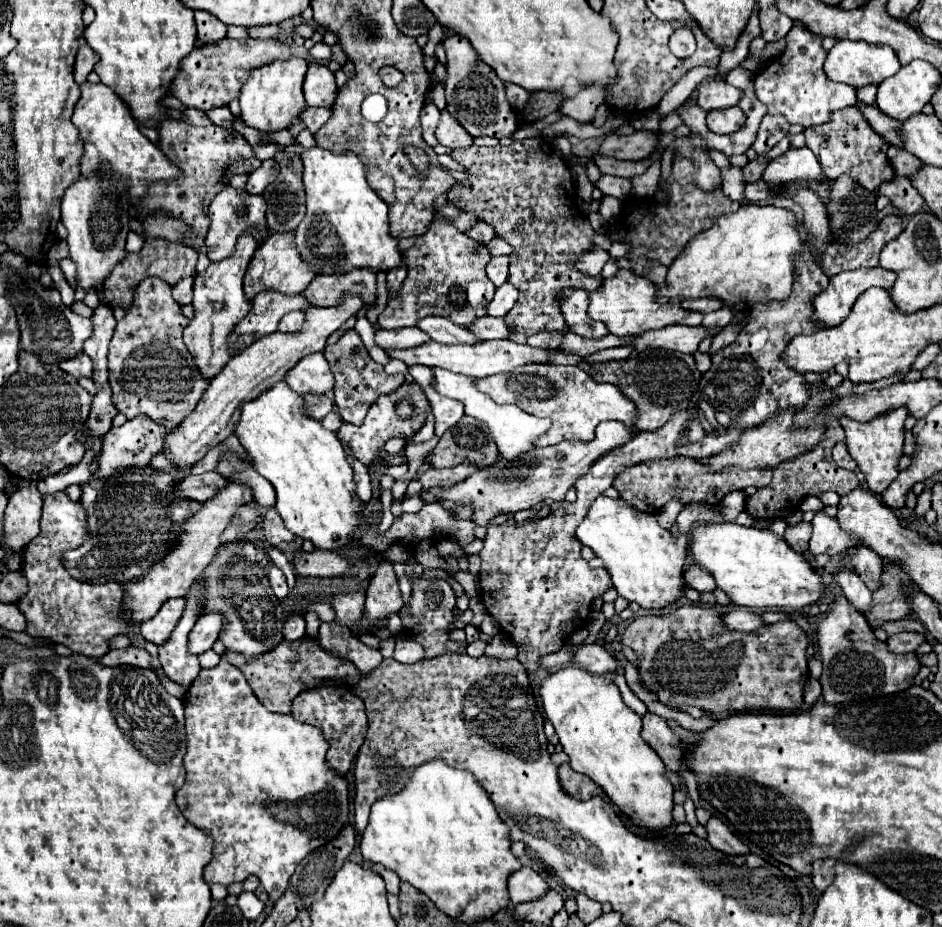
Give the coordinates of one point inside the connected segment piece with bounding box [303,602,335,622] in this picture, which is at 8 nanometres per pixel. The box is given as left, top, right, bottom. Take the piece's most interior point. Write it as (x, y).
(326, 613)

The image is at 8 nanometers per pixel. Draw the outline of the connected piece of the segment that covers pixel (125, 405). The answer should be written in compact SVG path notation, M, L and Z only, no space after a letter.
M146 278L136 288L134 304L118 322L108 350L112 400L126 418L144 414L166 428L174 428L196 408L208 388L208 380L196 368L194 356L182 340L182 330L188 322L180 312L180 304L172 300L170 286L164 280Z

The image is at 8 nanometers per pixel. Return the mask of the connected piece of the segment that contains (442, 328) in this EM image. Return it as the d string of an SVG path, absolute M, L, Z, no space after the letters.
M426 316L416 326L420 330L424 330L434 342L442 342L442 344L478 344L478 342L482 342L468 328L452 324L450 320L444 320L442 316Z

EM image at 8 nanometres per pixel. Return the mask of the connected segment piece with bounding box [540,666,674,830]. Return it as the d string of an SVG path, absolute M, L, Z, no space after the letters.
M560 668L558 672L552 672L544 678L540 686L540 698L544 704L544 712L548 720L554 724L556 734L560 738L562 750L570 758L572 770L590 776L598 786L604 788L606 796L624 812L628 814L636 824L648 826L648 828L666 828L672 822L672 784L664 776L664 764L660 756L642 740L640 736L640 716L632 712L620 698L618 686L606 678L596 676L592 672L586 672L582 668Z

